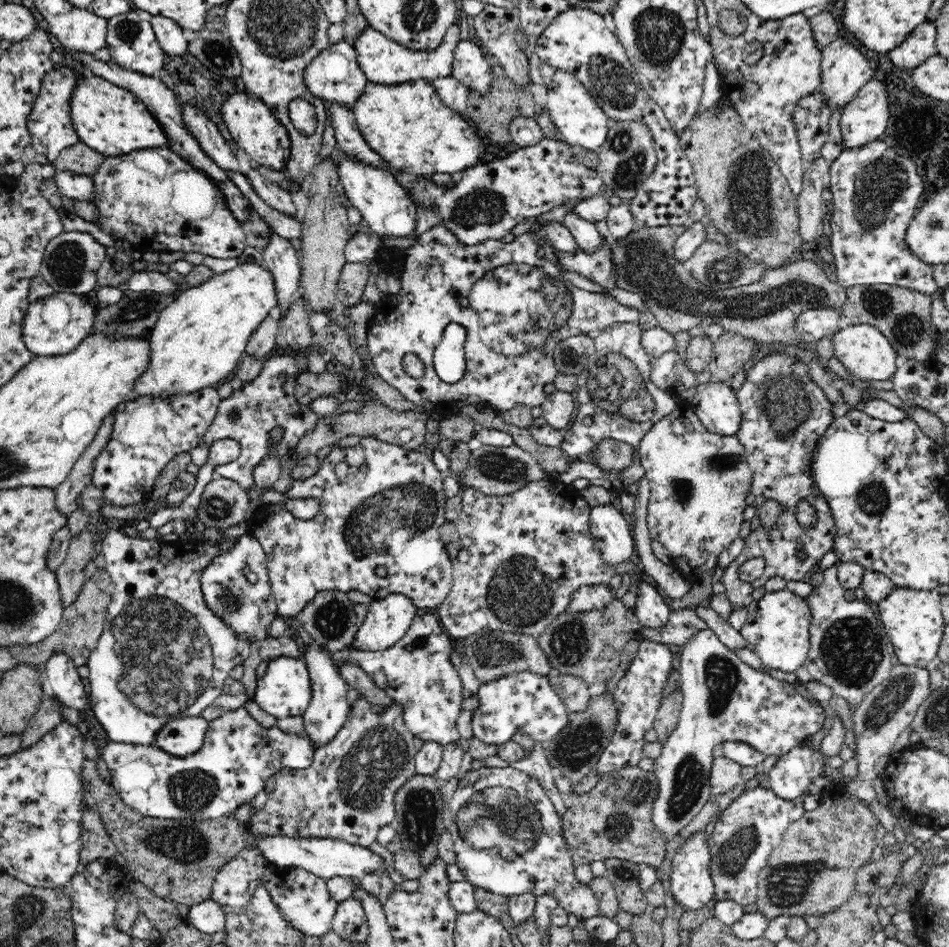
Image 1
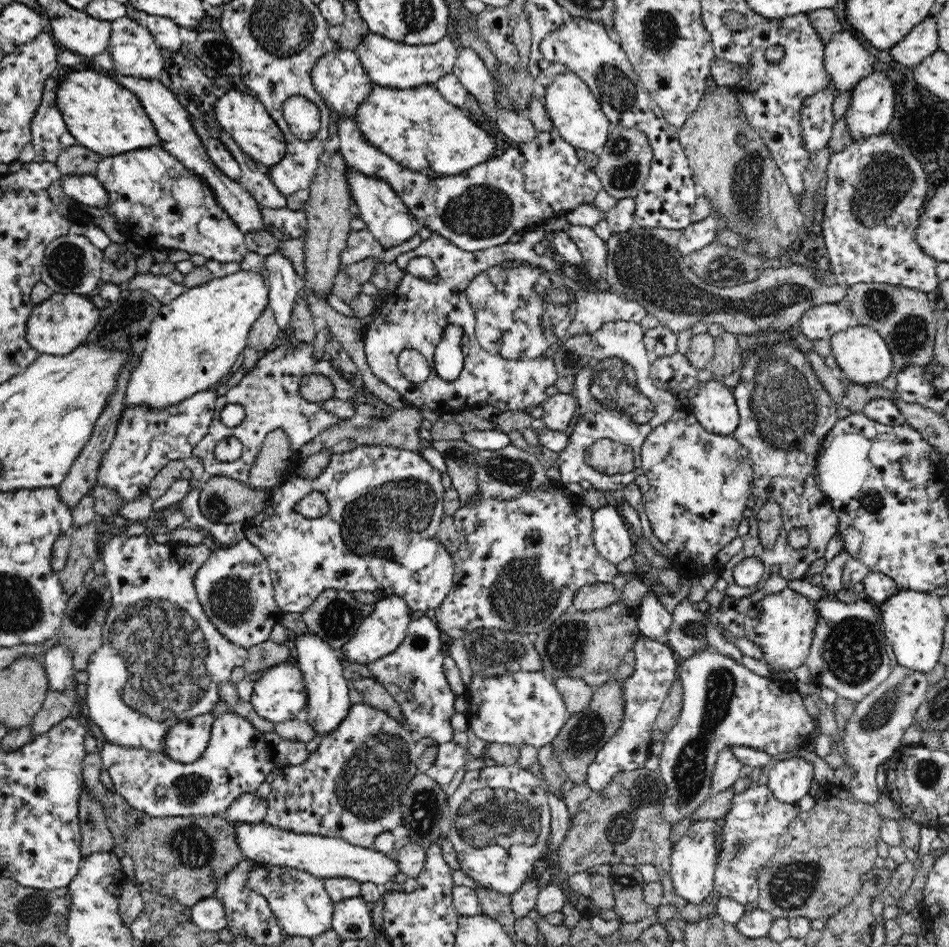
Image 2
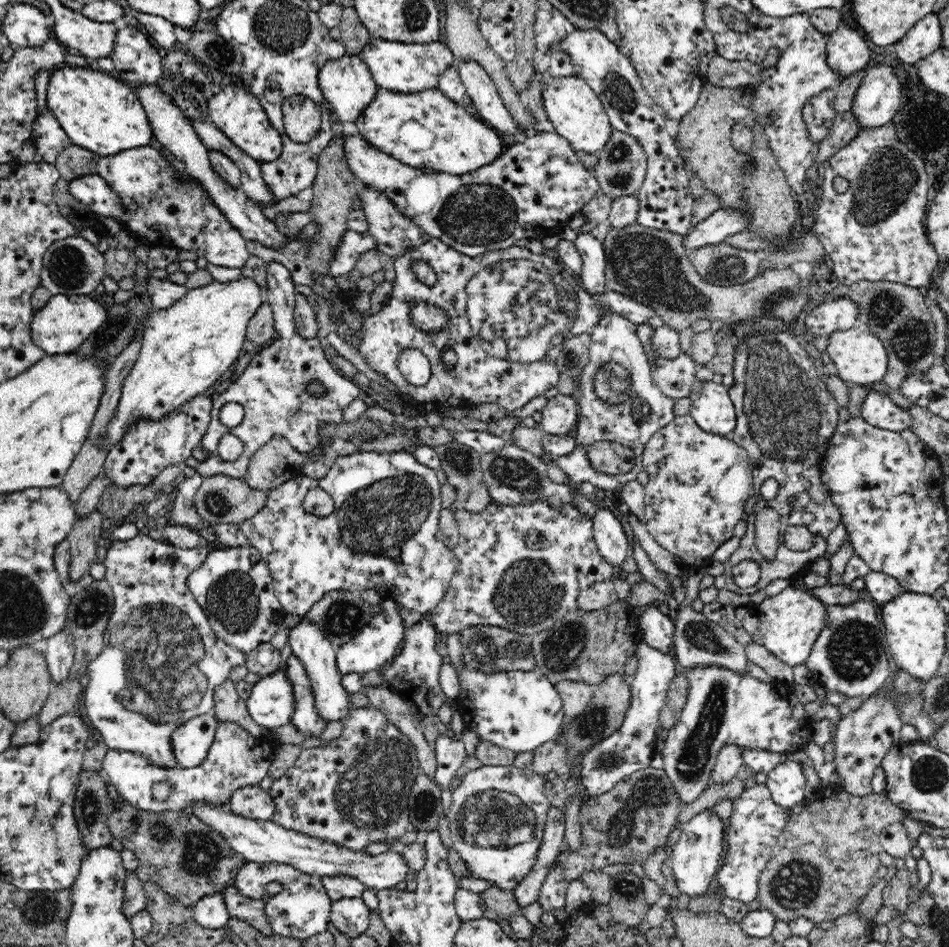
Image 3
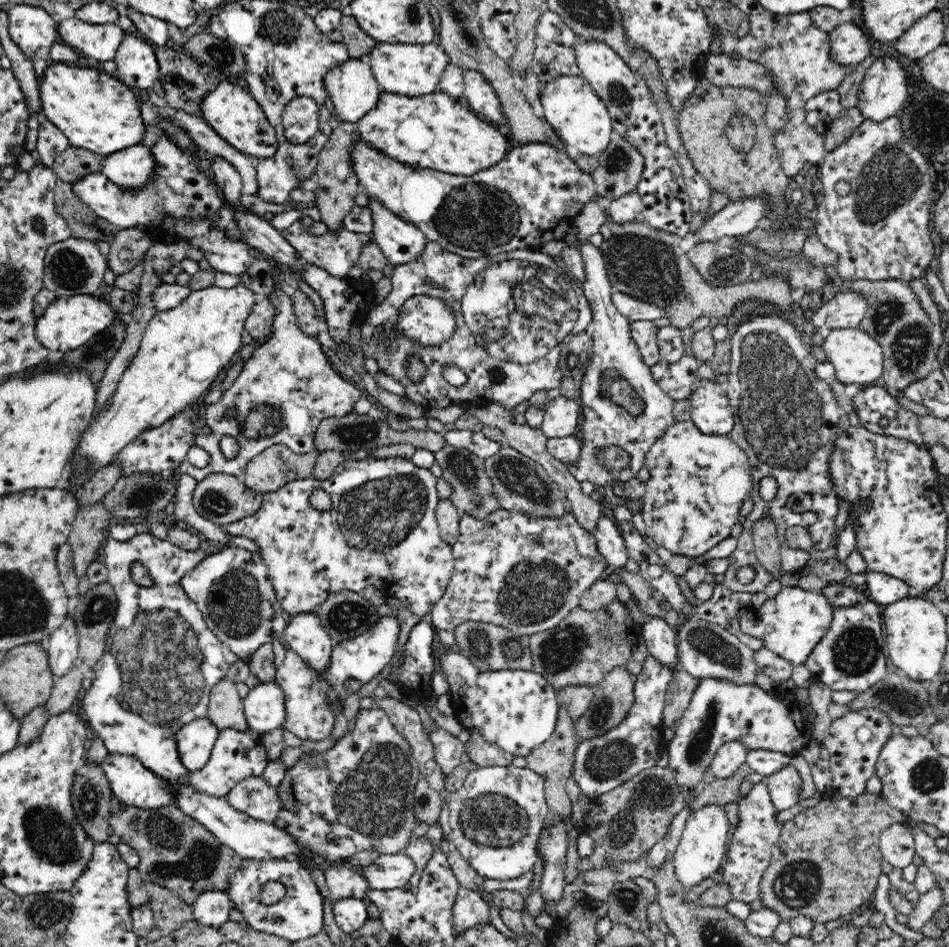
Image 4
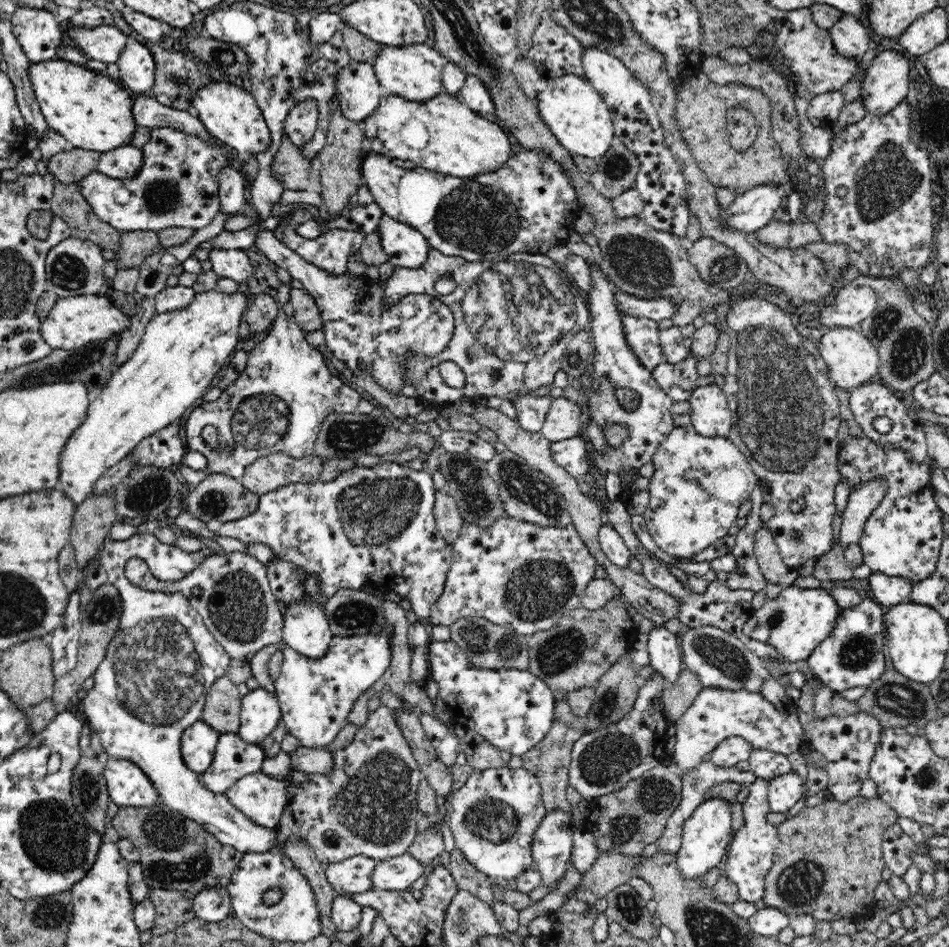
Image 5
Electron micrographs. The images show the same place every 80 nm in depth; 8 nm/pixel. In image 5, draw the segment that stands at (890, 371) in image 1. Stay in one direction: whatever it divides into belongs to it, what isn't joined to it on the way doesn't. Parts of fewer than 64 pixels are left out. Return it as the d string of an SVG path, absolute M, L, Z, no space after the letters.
M831 327L816 342L819 355L825 362L826 374L834 381L835 387L848 389L858 388L877 379L879 358L876 347L864 337L859 328Z

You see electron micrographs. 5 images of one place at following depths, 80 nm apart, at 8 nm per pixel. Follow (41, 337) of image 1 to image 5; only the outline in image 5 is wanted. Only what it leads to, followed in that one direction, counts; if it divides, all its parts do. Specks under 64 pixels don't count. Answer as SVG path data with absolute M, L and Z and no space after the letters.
M108 295L69 296L58 299L50 314L41 321L43 339L53 349L72 349L92 344L96 341L113 339L130 328L130 316L120 311Z

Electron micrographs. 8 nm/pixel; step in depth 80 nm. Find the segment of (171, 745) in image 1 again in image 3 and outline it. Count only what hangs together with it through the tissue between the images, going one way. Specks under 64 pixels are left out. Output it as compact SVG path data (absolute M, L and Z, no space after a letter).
M211 711L191 718L174 730L171 736L172 746L180 767L194 768L203 763L218 725Z

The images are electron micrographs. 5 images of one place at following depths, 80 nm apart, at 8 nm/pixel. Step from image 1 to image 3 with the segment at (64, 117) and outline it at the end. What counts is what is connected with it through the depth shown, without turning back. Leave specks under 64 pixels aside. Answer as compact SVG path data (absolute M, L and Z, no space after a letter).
M46 108L33 122L33 146L35 152L42 156L42 161L55 164L56 158L66 147L72 145L70 137L66 135L60 123L56 121L52 111Z

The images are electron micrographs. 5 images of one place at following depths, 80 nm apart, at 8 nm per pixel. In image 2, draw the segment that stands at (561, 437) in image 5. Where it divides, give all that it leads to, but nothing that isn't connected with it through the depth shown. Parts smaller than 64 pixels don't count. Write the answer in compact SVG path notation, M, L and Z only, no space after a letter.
M571 393L556 394L540 407L543 410L541 419L549 430L564 432L574 424L578 406L578 401Z

